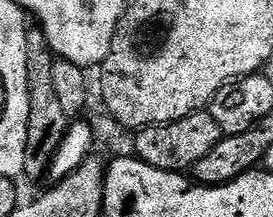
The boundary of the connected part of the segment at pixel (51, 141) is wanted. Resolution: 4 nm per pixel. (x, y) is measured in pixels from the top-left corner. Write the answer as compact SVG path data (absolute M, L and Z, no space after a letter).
M38 28L28 29L25 60L29 80L29 128L25 144L23 174L26 177L39 178L50 171L53 156L57 148L61 148L61 140L67 134L69 120L57 100L57 92L53 89L53 64L57 60L56 55L51 53L51 45L48 44L47 37Z

